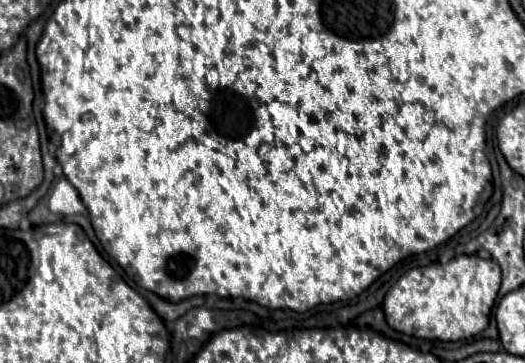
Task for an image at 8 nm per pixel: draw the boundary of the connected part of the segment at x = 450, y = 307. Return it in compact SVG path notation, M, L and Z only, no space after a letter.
M461 254L445 264L431 264L407 270L387 292L383 310L387 324L397 332L455 342L471 338L487 328L491 308L501 284L501 268L495 260L483 260L477 254Z

